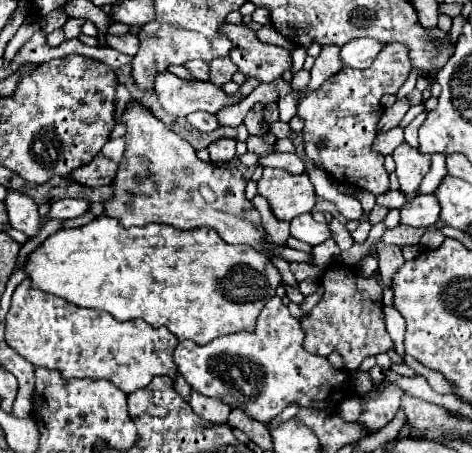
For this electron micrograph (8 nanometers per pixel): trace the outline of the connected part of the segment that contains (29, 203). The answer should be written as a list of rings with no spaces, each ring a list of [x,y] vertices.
[[[10,190],[8,198],[6,198],[6,210],[10,216],[12,228],[24,232],[28,238],[38,236],[40,214],[38,214],[38,206],[32,198],[28,198],[26,194],[18,194],[18,192]]]

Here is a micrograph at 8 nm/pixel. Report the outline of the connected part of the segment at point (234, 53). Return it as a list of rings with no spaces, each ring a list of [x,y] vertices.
[[[224,24],[220,34],[232,40],[231,60],[242,74],[250,74],[262,82],[274,82],[292,68],[292,56],[288,50],[272,44],[262,44],[256,34],[242,26]]]

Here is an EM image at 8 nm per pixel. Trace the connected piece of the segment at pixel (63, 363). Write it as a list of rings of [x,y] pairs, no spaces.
[[[28,278],[22,280],[14,290],[12,306],[6,314],[6,344],[14,348],[22,358],[32,362],[36,368],[58,370],[62,378],[110,380],[124,394],[130,394],[138,388],[148,386],[154,376],[170,376],[174,380],[178,374],[174,358],[172,358],[172,352],[178,346],[178,342],[168,330],[152,328],[144,320],[116,322],[108,312],[74,308],[62,298],[56,298],[40,290],[32,290]]]

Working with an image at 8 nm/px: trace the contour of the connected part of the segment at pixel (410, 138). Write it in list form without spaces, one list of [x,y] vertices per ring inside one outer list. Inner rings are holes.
[[[426,110],[422,114],[418,114],[406,128],[404,128],[404,136],[406,136],[406,144],[416,148],[418,146],[418,128],[422,126],[422,122],[426,120]]]

